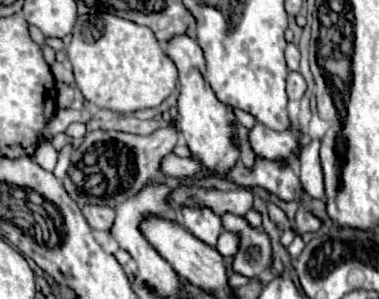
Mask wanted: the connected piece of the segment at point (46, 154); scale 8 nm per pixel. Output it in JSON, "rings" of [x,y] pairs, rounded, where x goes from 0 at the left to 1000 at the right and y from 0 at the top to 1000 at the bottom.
{"rings":[[[111,482],[111,488],[100,488],[100,508],[95,508],[95,515],[100,515],[100,522],[95,522],[95,542],[100,542],[116,569],[137,575],[142,555],[148,555],[148,528],[153,528],[153,508],[142,502],[142,488]]]}

